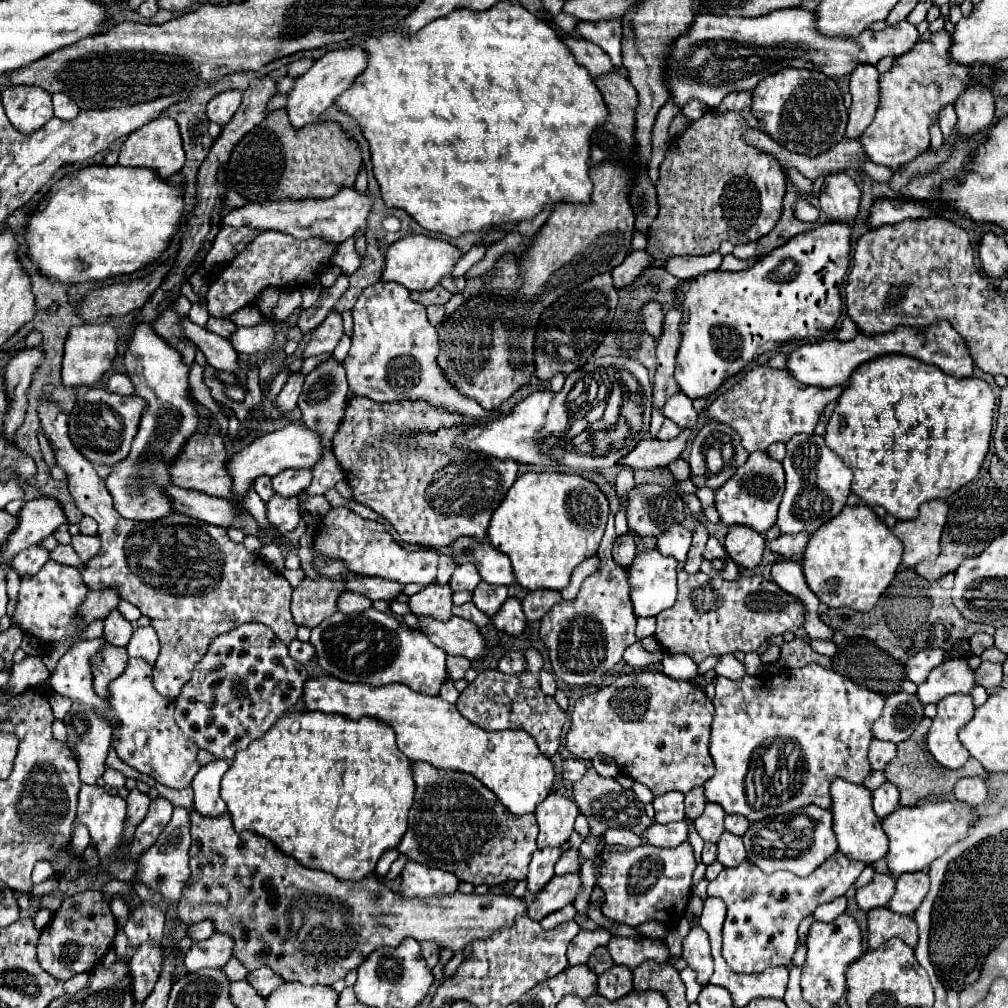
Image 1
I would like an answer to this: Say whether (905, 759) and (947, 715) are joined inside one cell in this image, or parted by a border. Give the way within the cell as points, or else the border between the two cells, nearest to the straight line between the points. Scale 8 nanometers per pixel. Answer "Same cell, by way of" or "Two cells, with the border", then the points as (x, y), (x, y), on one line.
Two cells, with the border (933, 719), (932, 727), (929, 729), (926, 738), (927, 749), (930, 751), (930, 754), (944, 768), (949, 768), (950, 770), (961, 768), (970, 757)

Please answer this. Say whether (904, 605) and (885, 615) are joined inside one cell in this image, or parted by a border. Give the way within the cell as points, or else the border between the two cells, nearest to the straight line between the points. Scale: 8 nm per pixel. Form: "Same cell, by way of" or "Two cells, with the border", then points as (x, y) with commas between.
Same cell, by way of (894, 610)

